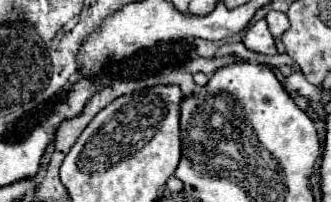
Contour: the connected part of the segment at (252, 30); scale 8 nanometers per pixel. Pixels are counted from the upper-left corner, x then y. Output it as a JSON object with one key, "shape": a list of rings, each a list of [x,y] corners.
{"shape":[[[258,20],[256,24],[252,24],[246,30],[242,42],[252,52],[258,52],[258,54],[276,54],[276,44],[274,44],[272,34],[268,32],[266,20]]]}

